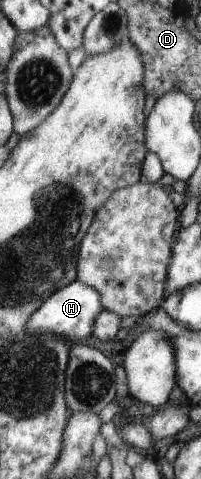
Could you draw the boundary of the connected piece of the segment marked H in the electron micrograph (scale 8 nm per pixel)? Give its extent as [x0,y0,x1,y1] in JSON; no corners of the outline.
[26,280,105,342]

